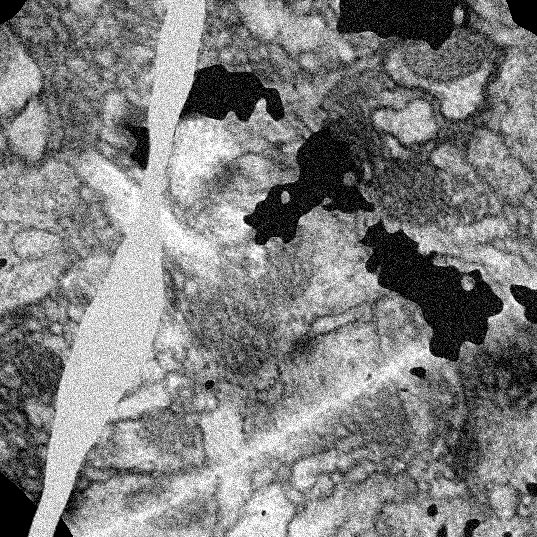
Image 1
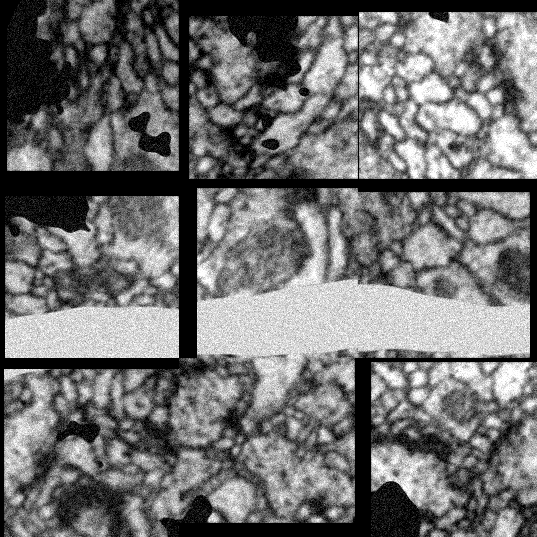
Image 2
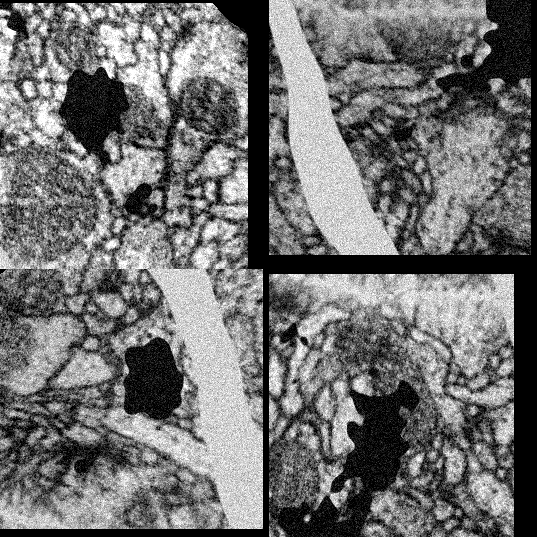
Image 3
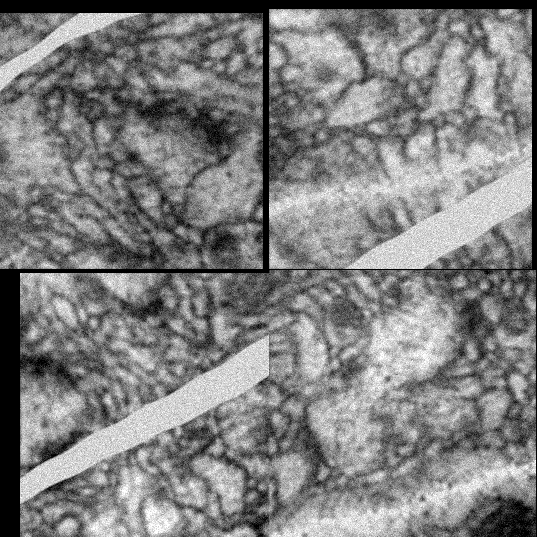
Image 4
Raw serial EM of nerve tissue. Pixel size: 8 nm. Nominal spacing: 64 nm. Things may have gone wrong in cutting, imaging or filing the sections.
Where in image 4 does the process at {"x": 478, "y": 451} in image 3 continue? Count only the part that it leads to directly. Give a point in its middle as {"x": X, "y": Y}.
{"x": 101, "y": 179}

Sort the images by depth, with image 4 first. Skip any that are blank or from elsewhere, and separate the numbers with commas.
4, 2, 1, 3

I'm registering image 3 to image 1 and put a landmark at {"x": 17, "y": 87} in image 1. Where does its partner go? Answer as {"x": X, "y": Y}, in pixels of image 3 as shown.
{"x": 34, "y": 373}

